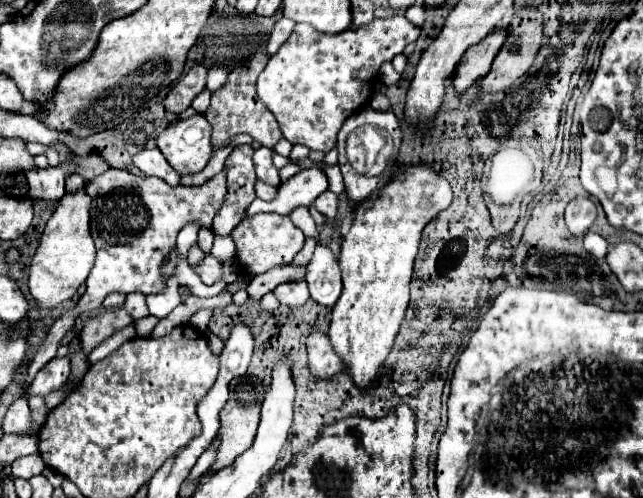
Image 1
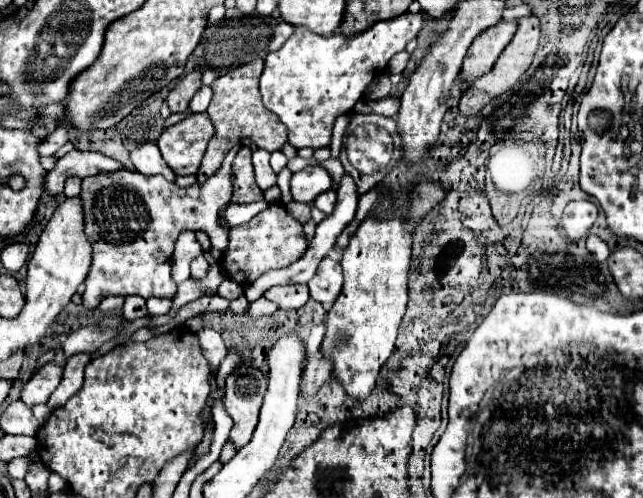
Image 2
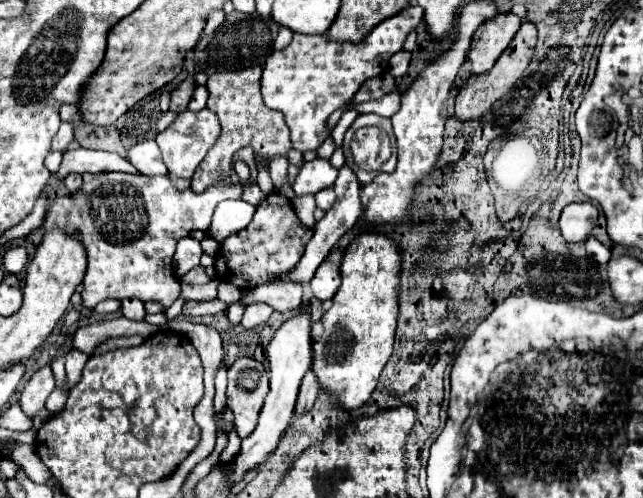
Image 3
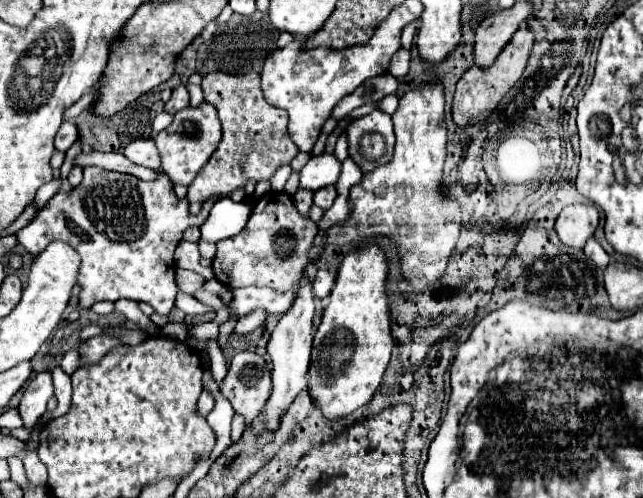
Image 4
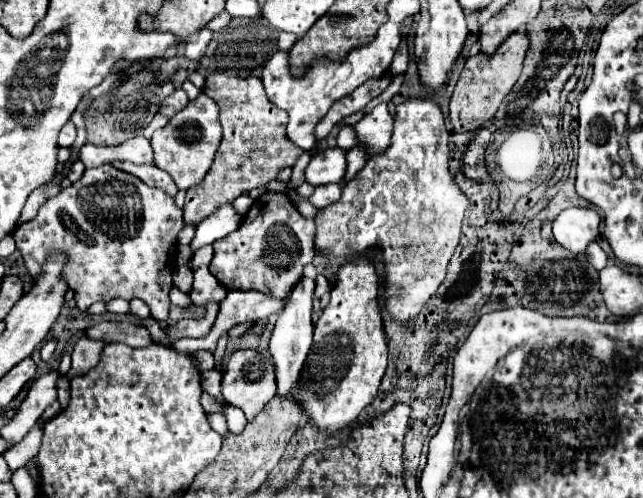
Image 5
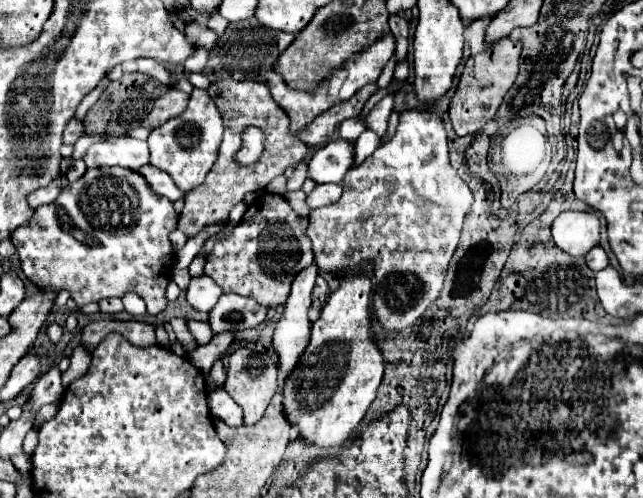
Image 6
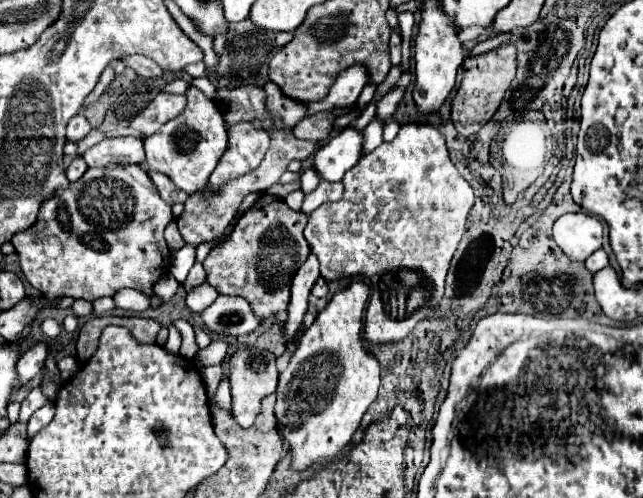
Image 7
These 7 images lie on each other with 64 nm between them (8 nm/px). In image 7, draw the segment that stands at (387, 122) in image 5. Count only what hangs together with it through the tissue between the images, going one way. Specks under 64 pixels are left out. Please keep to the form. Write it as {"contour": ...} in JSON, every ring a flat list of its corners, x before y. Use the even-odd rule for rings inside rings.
{"contour":[[394,88,392,92,388,92,380,102,378,102,378,110,376,110,376,116,378,118,390,118,394,114,394,110,398,108,398,104,402,102,404,98,404,88]]}

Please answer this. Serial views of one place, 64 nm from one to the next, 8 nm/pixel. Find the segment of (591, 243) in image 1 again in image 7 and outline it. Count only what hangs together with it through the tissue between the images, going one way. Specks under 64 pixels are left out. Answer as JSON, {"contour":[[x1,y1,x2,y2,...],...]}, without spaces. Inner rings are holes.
{"contour":[[600,248,598,252,594,252,588,260,586,260,586,268,594,274,594,272,598,272,598,270,602,270,604,266,608,266,608,256,606,256,606,252]]}

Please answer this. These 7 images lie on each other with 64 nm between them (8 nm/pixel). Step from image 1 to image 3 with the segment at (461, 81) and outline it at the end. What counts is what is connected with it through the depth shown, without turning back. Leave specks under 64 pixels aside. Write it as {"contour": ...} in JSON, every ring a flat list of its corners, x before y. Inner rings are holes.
{"contour":[[498,12,488,24,482,24,472,38,470,54,472,72,486,72,494,66,498,56,508,48,518,32,522,18,512,12]]}

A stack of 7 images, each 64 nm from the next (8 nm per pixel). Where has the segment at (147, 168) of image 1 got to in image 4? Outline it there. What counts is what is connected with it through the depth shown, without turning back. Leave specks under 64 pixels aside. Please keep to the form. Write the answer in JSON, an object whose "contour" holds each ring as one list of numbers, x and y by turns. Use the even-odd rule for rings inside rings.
{"contour":[[136,138,124,148,124,156,134,164,160,170,160,156,152,138]]}

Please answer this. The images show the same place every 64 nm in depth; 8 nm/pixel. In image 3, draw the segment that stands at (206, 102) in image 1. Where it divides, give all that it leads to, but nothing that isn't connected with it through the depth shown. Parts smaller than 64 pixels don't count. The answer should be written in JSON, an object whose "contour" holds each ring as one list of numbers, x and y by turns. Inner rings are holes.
{"contour":[[196,86,196,88,194,88,194,94,192,94,192,100,190,100,190,104,188,104,188,110,194,110,194,112,202,110,202,108,206,106,206,100,208,100,208,90,206,90,206,86]]}

